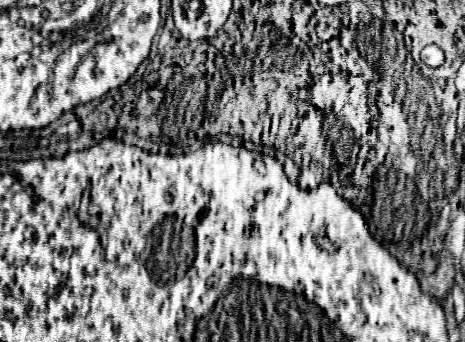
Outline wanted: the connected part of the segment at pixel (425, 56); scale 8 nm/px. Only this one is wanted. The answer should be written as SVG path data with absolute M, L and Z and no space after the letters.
M430 44L421 51L420 58L428 66L436 68L444 62L444 53L436 44Z

